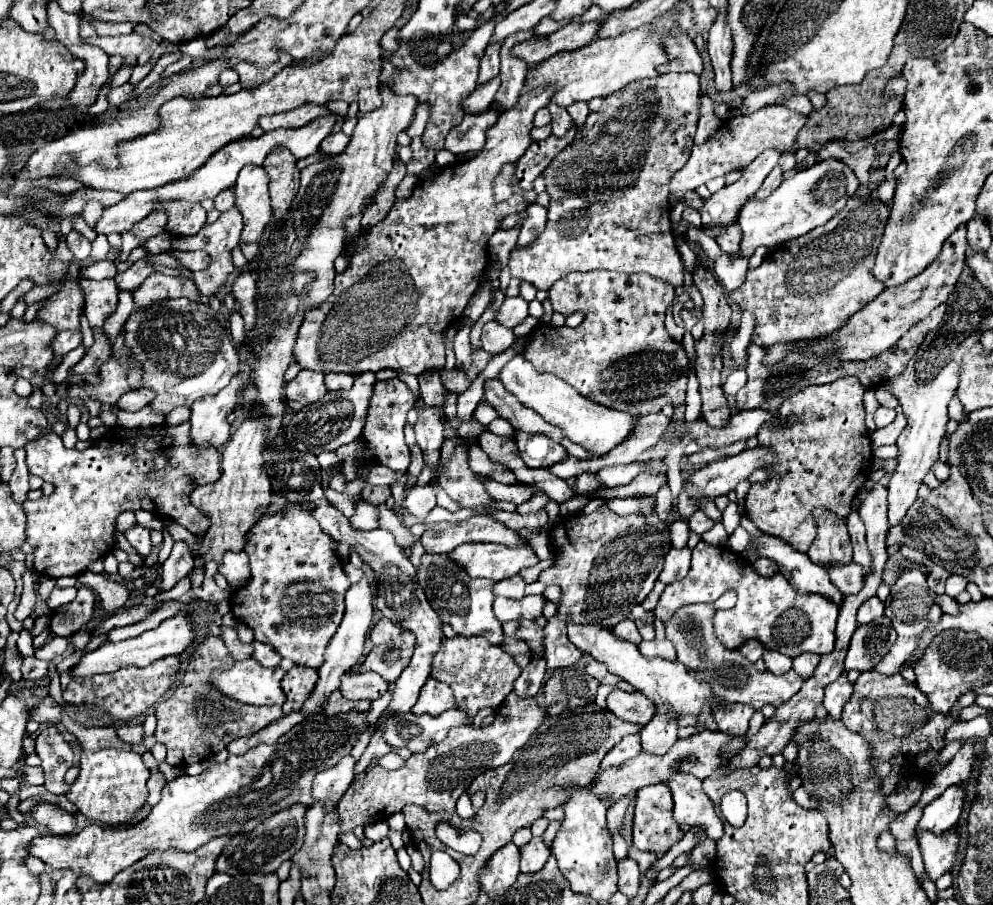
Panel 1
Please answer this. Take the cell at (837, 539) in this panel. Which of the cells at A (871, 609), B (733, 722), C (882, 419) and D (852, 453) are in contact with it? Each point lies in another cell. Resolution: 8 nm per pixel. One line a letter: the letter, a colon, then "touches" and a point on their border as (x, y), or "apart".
A: apart
B: apart
C: apart
D: touches (816, 521)

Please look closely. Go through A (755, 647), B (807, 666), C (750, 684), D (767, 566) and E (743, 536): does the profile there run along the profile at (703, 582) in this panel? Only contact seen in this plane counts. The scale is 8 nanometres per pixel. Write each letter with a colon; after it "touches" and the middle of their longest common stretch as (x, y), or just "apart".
A: touches (753, 639)
B: touches (808, 652)
C: touches (717, 636)
D: touches (759, 573)
E: touches (732, 550)

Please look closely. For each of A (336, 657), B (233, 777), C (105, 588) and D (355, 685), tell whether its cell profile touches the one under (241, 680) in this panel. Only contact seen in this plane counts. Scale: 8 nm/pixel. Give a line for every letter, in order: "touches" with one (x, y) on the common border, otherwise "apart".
A: apart
B: apart
C: apart
D: apart

